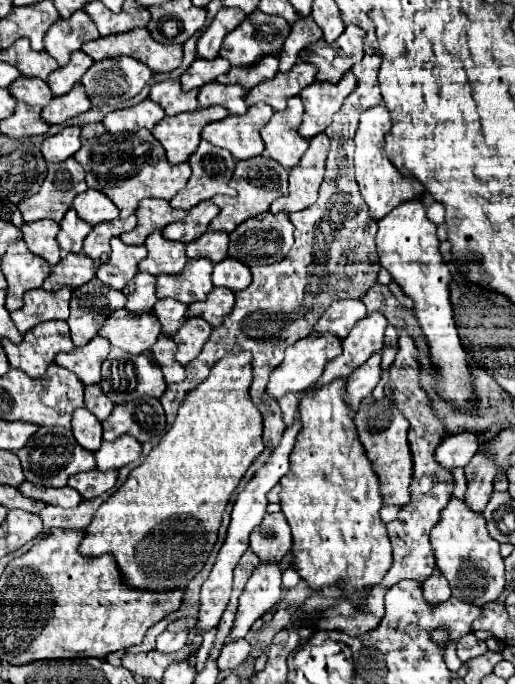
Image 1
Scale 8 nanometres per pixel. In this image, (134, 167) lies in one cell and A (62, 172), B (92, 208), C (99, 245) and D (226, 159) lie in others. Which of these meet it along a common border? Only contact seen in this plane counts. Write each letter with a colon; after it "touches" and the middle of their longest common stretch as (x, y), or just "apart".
A: touches (82, 170)
B: touches (108, 197)
C: touches (127, 217)
D: touches (185, 183)

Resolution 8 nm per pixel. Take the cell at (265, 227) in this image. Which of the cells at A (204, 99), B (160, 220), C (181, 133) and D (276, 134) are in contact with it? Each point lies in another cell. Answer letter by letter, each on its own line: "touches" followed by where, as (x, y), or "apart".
A: apart
B: apart
C: apart
D: apart

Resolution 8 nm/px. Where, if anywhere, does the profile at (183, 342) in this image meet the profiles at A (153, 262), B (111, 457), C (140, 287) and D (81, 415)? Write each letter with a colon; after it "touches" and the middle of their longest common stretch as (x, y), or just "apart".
A: apart
B: apart
C: apart
D: apart

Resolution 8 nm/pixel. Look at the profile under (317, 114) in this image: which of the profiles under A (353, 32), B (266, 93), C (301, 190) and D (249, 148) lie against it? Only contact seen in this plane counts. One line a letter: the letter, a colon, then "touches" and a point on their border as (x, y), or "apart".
A: touches (333, 82)
B: touches (306, 86)
C: touches (316, 134)
D: apart

